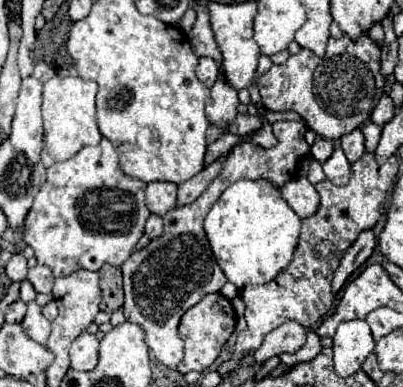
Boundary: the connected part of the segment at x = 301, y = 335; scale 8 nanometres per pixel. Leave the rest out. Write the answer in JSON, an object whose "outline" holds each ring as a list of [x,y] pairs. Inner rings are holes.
{"outline":[[[296,321],[282,323],[280,327],[276,327],[274,331],[270,331],[264,337],[264,343],[254,353],[254,363],[262,365],[264,361],[268,361],[274,355],[294,353],[304,345],[304,339],[306,339],[306,329],[300,323],[296,323]]]}

